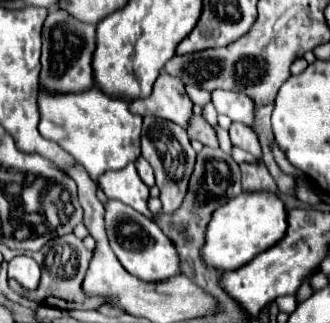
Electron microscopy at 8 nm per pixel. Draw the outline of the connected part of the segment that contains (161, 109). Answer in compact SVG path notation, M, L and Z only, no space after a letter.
M161 73L153 85L153 93L145 99L133 99L129 103L129 111L145 117L161 117L185 127L185 117L191 113L191 99L185 93L185 85L179 77Z

